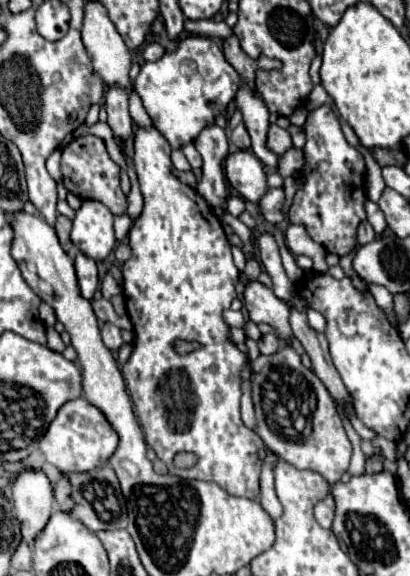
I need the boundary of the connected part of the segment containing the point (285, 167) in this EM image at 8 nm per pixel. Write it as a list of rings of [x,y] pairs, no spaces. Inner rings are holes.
[[[288,150],[280,156],[280,162],[276,168],[270,168],[270,166],[264,166],[264,172],[270,174],[272,170],[276,170],[282,178],[288,178],[288,176],[294,176],[300,172],[300,168],[304,166],[304,156],[300,150]]]

